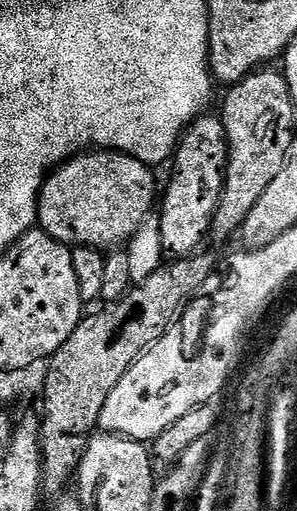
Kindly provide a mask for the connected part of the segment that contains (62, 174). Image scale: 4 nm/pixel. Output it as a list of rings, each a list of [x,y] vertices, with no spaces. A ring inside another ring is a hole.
[[[92,148],[82,154],[76,154],[74,158],[64,162],[62,166],[56,166],[54,170],[48,174],[47,179],[43,182],[43,190],[39,194],[39,216],[37,219],[38,225],[49,236],[53,236],[58,242],[65,242],[68,246],[76,248],[79,246],[96,247],[103,252],[110,251],[112,248],[122,247],[127,244],[138,232],[139,227],[148,220],[151,209],[156,209],[157,200],[155,204],[155,173],[152,167],[148,166],[146,162],[137,160],[128,154],[121,154],[118,150],[101,150]]]

